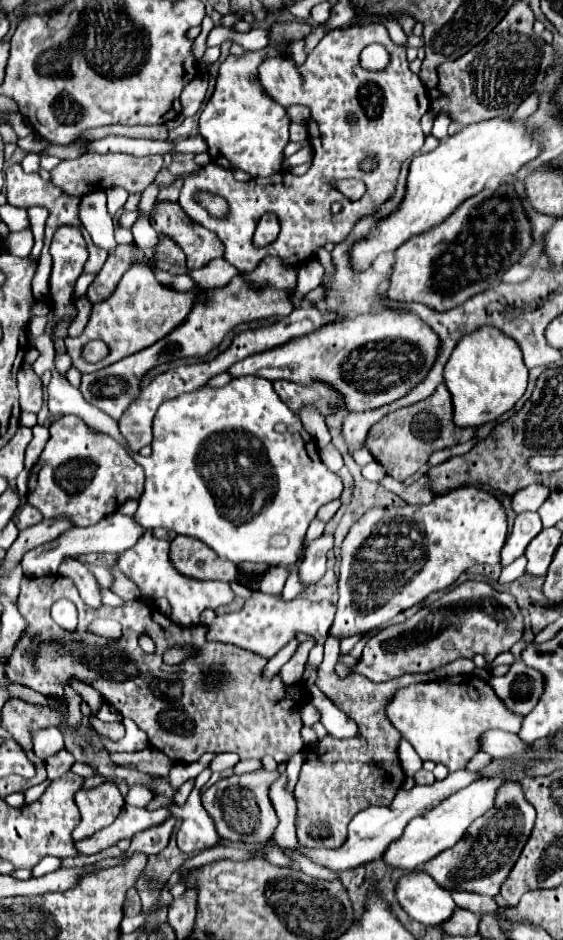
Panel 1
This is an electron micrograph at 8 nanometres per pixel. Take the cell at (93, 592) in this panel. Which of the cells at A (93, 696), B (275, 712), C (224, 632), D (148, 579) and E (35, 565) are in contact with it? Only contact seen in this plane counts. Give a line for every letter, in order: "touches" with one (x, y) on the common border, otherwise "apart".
A: apart
B: touches (79, 592)
C: apart
D: apart
E: touches (64, 561)

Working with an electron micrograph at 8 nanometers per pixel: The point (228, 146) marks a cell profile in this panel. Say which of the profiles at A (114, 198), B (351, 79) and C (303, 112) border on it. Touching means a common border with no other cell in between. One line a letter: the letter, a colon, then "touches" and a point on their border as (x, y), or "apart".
A: apart
B: touches (260, 83)
C: touches (287, 115)

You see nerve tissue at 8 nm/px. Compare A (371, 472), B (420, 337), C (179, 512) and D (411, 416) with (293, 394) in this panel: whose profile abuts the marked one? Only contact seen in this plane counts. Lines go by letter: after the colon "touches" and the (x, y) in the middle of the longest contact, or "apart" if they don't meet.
A: apart
B: touches (311, 382)
C: touches (283, 400)
D: apart

